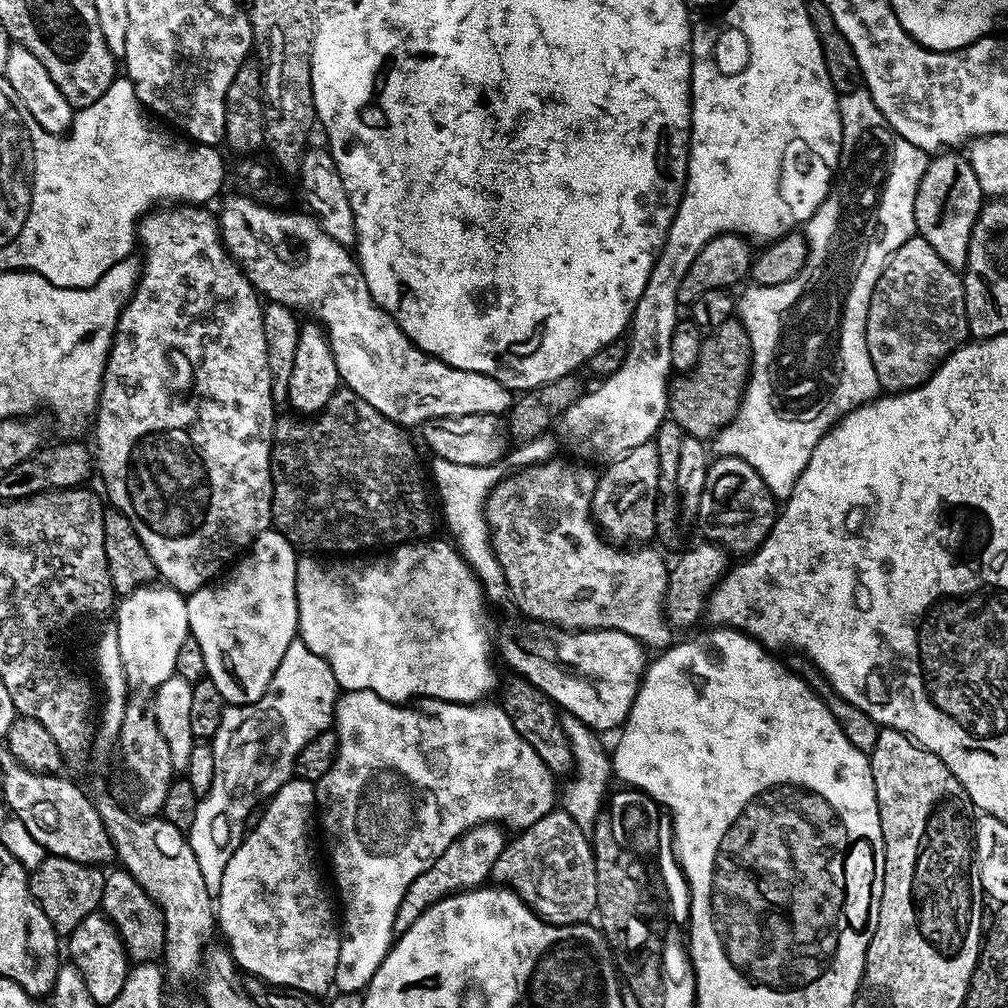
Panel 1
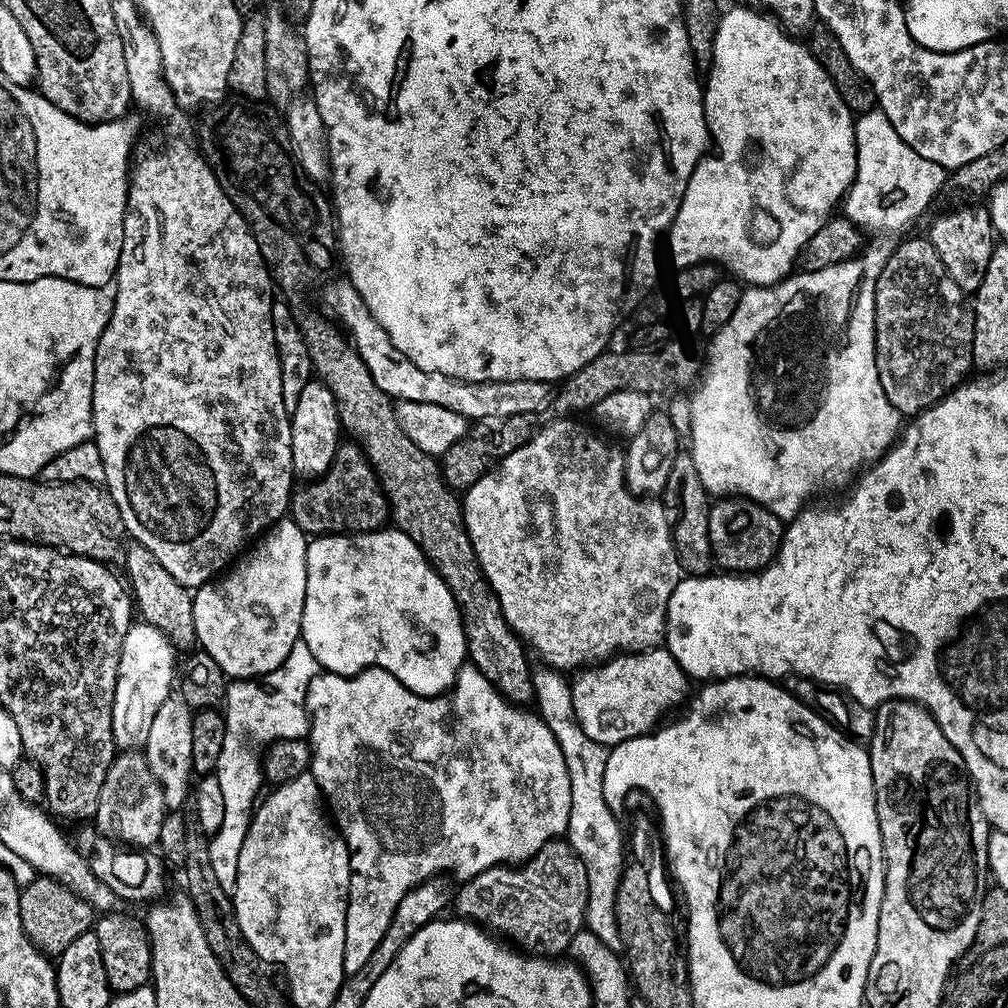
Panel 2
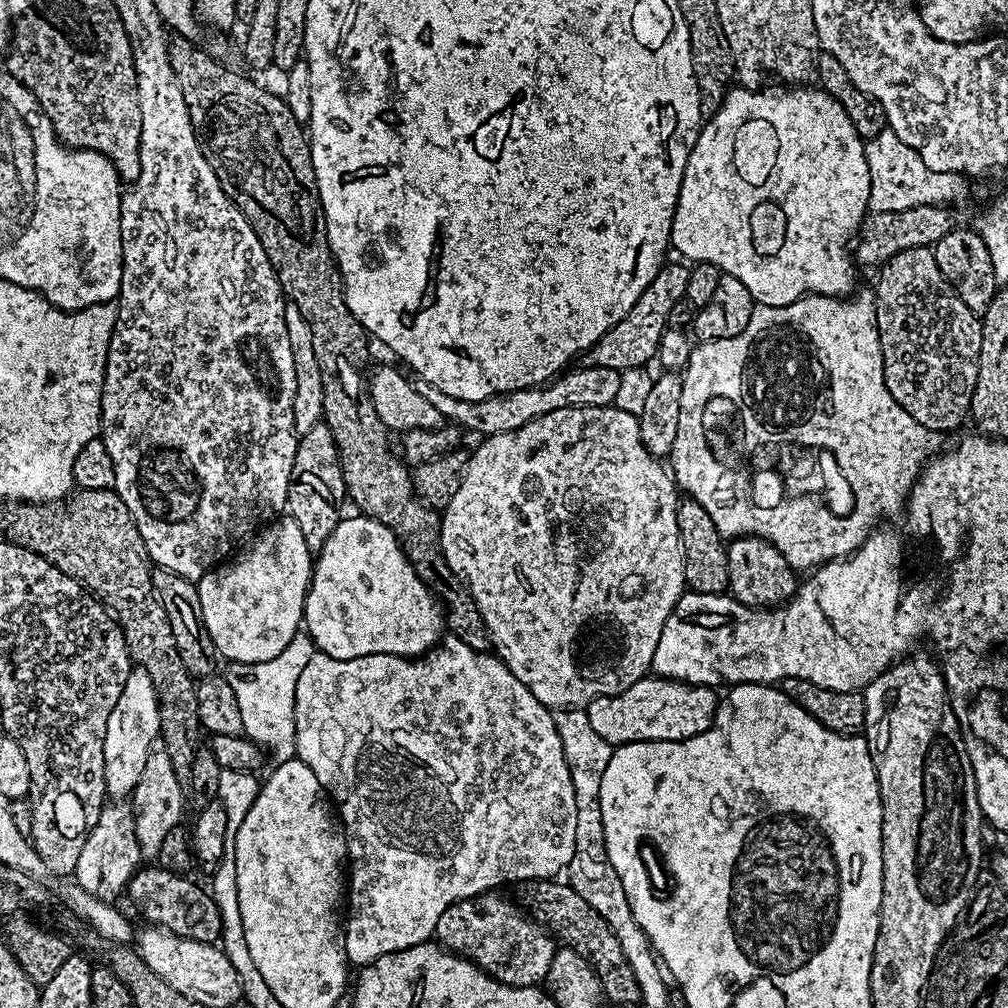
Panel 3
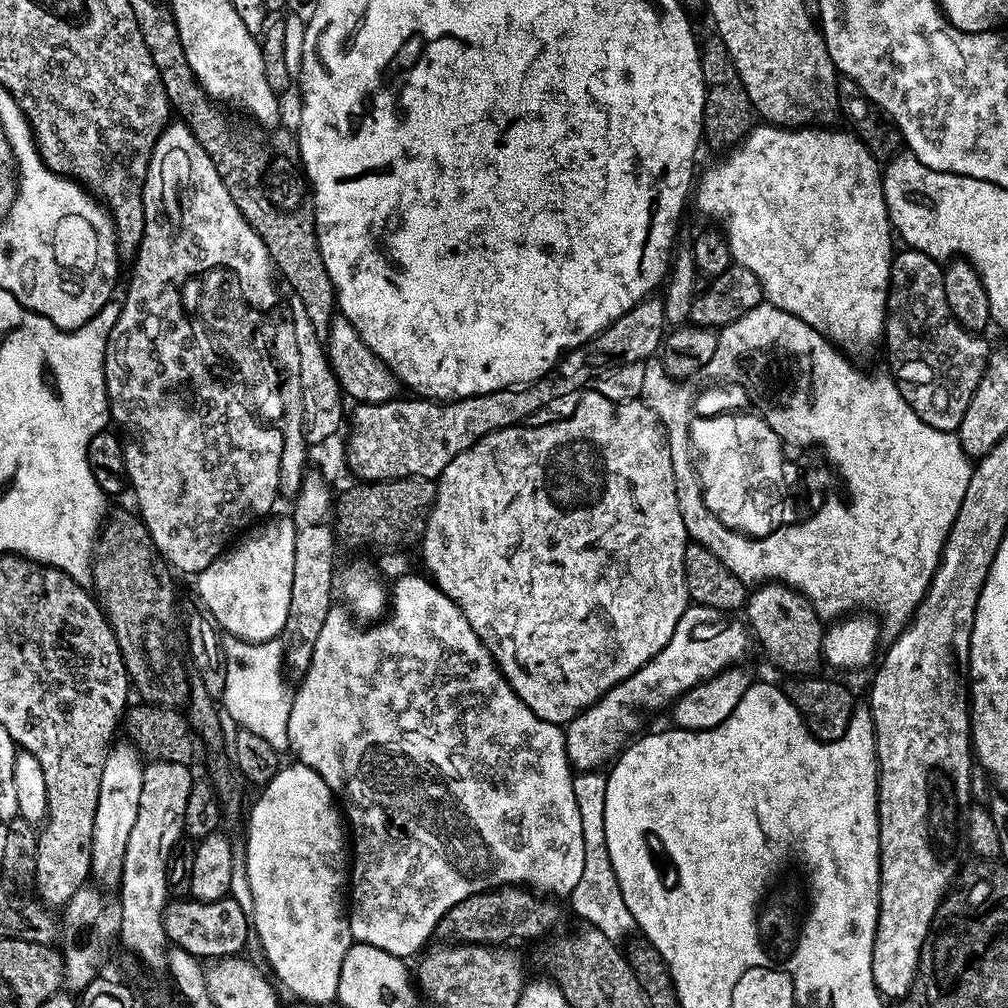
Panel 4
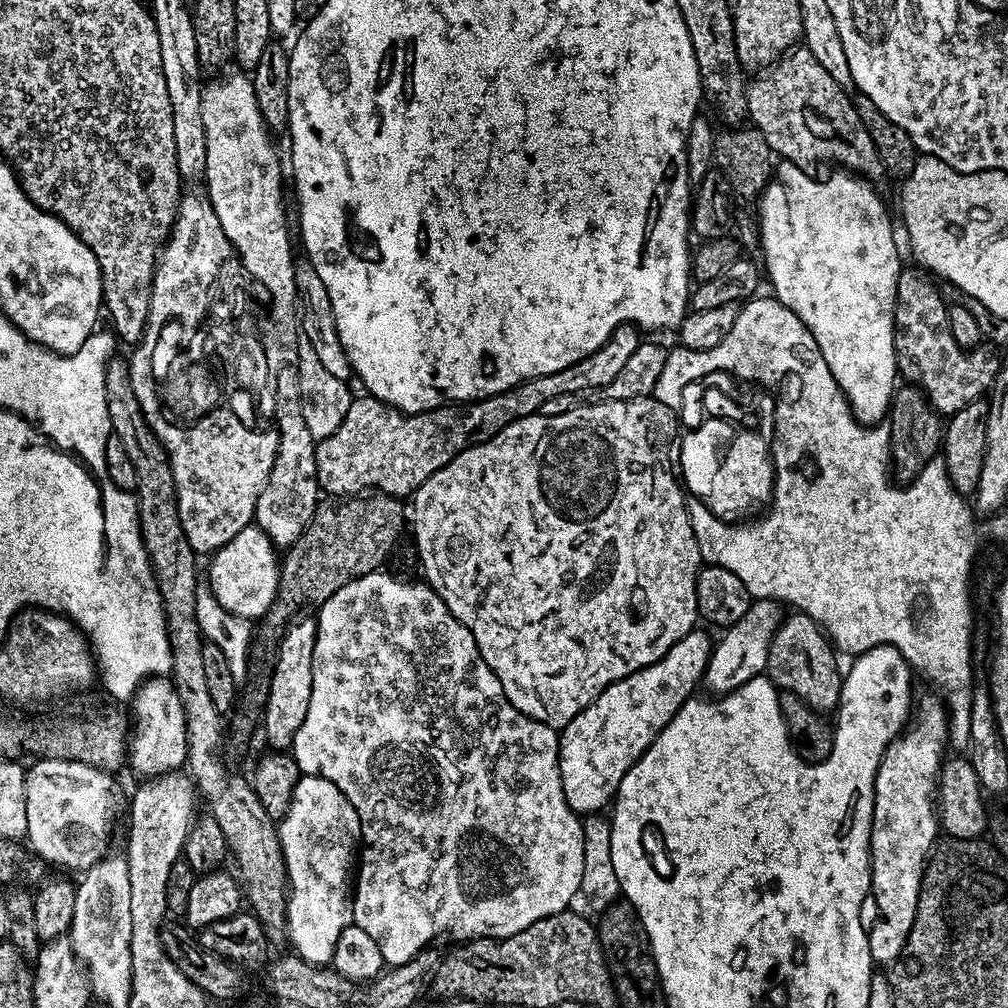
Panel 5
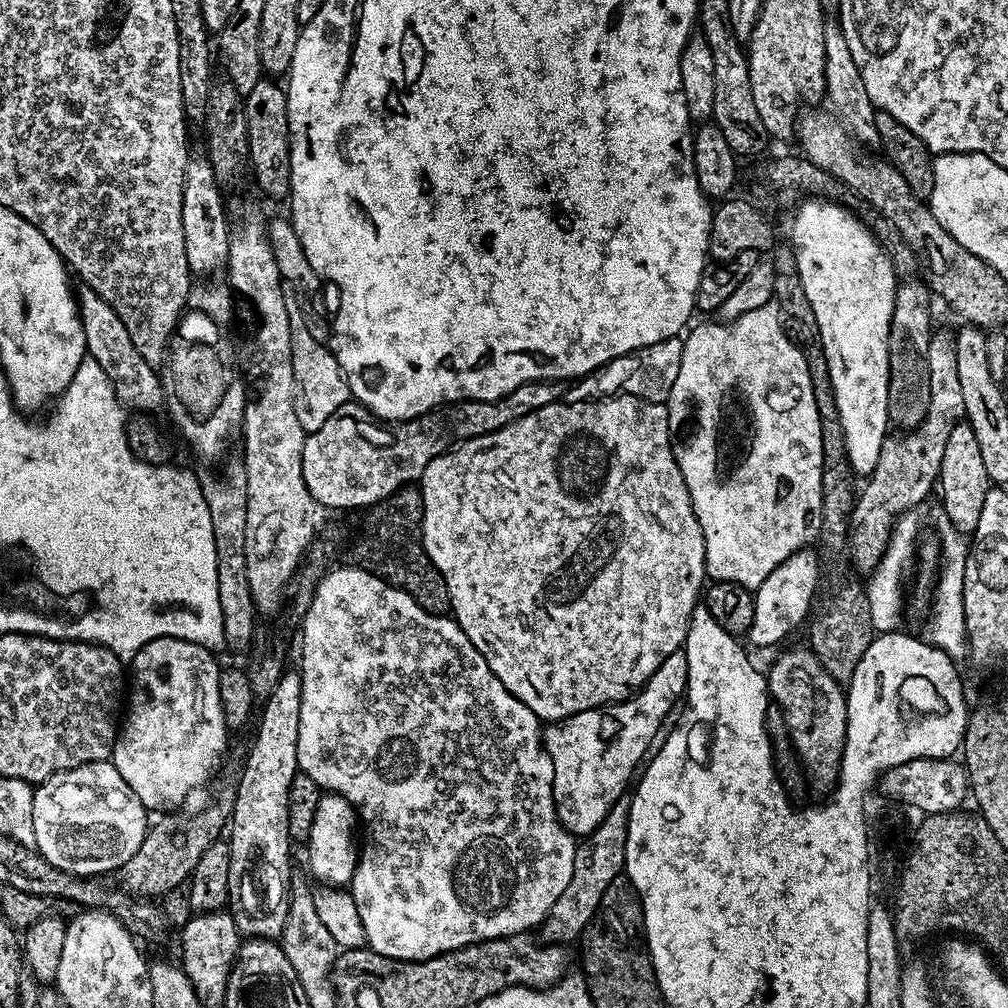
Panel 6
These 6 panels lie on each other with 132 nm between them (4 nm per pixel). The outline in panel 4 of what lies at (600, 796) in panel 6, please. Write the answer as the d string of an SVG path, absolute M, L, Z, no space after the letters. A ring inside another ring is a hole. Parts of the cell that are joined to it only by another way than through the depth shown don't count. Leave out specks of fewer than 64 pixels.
M701 604L688 607L682 618L678 618L678 626L670 642L653 660L643 664L625 680L619 680L596 703L568 721L564 728L564 745L573 769L580 772L603 769L603 764L607 765L629 743L633 735L632 715L639 708L645 708L648 712L655 708L667 709L686 690L711 676L717 676L725 668L739 665L743 661L740 659L748 652L750 632L745 621L736 618Z

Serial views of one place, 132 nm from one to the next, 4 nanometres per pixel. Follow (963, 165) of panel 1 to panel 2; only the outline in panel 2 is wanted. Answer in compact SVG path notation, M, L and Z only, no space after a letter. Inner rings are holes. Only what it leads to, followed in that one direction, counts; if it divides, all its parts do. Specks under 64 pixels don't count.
M982 206L944 212L929 226L926 238L934 246L938 258L942 258L946 274L954 278L954 282L958 282L964 293L975 294L978 286L982 286L982 278L986 278L990 254L994 247L994 231L989 209Z

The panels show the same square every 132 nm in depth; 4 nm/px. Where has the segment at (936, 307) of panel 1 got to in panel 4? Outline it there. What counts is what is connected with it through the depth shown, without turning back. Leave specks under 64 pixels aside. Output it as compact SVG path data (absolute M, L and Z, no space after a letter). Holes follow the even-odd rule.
M911 250L897 251L892 257L892 283L888 289L888 315L884 317L884 327L886 329L886 344L888 340L888 360L892 363L890 375L895 380L898 390L902 394L902 398L906 398L906 402L910 402L910 406L914 410L914 414L918 414L918 418L922 418L922 422L926 422L930 426L934 426L943 432L955 432L958 425L962 422L962 414L966 414L966 406L970 406L970 398L974 398L974 390L978 390L978 382L982 378L982 374L988 365L990 355L990 347L983 339L983 335L975 332L968 332L964 327L953 320L951 315L943 314L936 320L936 300L938 304L938 294L944 290L944 268L941 261L930 258L921 252Z

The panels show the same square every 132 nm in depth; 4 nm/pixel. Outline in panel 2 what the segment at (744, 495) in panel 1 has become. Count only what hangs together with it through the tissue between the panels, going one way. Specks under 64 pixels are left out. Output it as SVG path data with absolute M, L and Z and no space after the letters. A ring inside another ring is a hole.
M720 498L708 509L712 559L725 573L759 572L776 559L785 525L769 509L749 498Z

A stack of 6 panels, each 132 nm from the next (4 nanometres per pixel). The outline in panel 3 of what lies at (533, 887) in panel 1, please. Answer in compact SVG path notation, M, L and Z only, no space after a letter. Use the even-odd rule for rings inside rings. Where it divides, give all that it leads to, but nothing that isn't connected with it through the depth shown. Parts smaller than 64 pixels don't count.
M489 890L479 896L454 902L446 914L438 918L435 939L441 948L472 961L502 984L513 984L515 988L543 985L550 962L554 962L557 941L531 915L519 916L519 912L522 912L519 903L511 904L506 897L496 894Z

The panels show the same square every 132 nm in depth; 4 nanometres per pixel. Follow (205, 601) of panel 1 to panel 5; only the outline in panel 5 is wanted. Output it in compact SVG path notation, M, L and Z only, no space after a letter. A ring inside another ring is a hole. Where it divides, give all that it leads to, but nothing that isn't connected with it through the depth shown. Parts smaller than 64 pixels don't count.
M249 526L238 530L238 534L234 534L226 546L211 553L212 566L207 587L216 593L217 605L230 610L233 616L263 616L272 604L280 581L281 561L272 560L272 552L274 553L274 545L271 538L262 529Z

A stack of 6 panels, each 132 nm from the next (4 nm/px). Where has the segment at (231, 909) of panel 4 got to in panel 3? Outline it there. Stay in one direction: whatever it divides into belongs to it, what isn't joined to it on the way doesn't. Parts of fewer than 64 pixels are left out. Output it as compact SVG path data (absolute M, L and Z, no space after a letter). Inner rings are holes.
M144 866L128 883L126 896L140 907L140 912L148 919L149 925L165 928L176 936L194 942L216 944L222 930L218 906L207 887L199 888L194 881L188 879L192 878L159 866Z

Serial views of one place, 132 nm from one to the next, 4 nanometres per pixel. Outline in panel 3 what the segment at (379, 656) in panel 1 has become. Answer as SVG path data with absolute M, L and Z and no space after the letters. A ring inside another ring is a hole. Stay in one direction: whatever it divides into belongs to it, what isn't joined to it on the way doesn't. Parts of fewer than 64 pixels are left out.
M359 514L345 515L314 556L312 581L304 594L303 627L319 651L330 658L349 660L370 654L420 658L440 643L446 616L432 591L414 574L396 535L382 522Z

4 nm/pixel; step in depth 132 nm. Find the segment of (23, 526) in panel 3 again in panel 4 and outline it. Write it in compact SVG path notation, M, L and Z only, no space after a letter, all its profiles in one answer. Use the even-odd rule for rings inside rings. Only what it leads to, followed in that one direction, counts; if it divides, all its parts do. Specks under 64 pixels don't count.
M135 511L114 512L105 519L96 541L90 584L112 625L112 633L120 647L131 687L140 691L139 699L158 708L179 709L188 703L190 675L184 665L184 652L180 649L180 624L176 621L176 584L172 581L174 572L154 546L150 530L139 515Z

